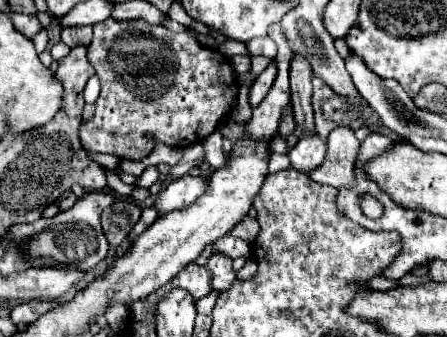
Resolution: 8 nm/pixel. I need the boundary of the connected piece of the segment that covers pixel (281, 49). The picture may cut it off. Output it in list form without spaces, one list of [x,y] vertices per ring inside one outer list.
[[[280,24],[270,26],[268,36],[276,42],[278,46],[278,54],[276,54],[276,62],[278,62],[278,76],[268,92],[268,96],[254,108],[252,120],[246,124],[246,134],[250,134],[250,138],[258,140],[266,140],[266,138],[274,138],[278,132],[278,120],[280,114],[286,106],[286,102],[290,100],[290,86],[288,86],[288,72],[290,72],[290,62],[292,62],[292,52],[282,36]]]

